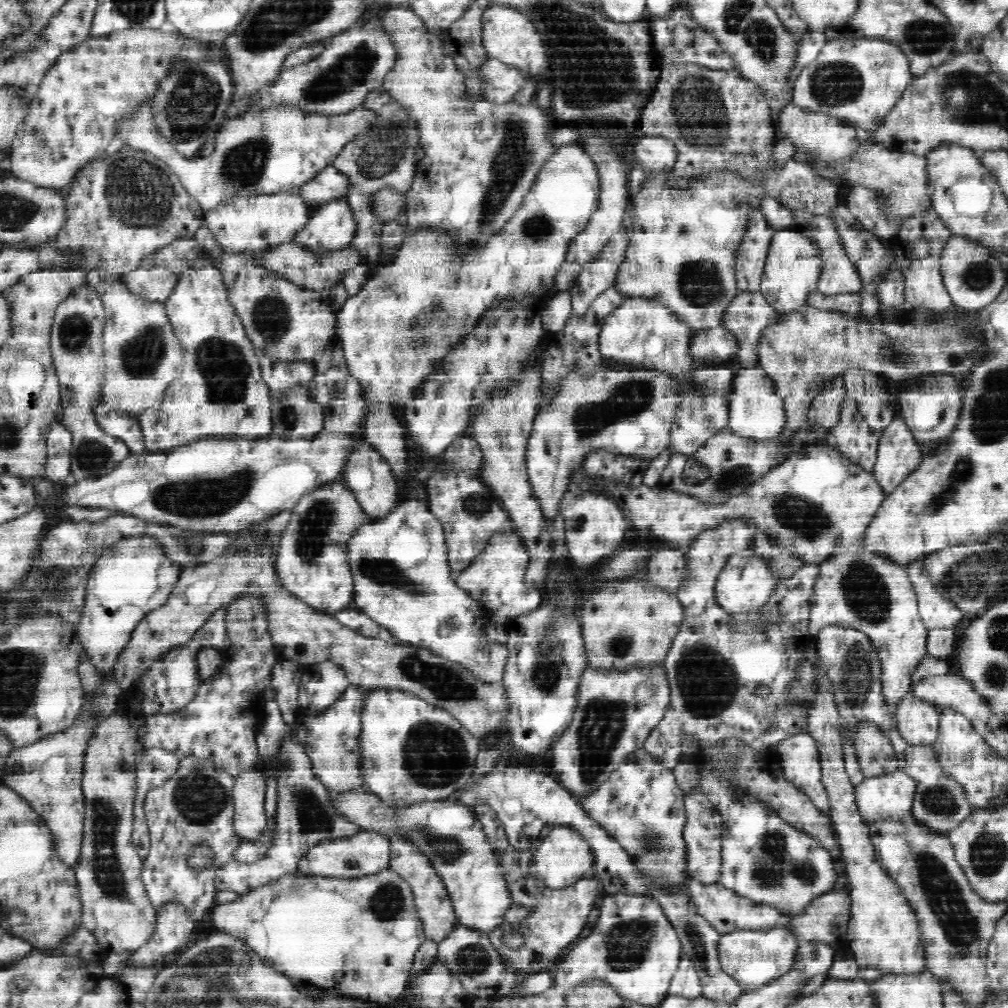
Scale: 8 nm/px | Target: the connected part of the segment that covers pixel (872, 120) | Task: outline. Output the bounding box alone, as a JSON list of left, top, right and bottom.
[791,33,913,136]

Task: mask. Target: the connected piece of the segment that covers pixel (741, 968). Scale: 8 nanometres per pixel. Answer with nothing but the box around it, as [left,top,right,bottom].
[717,923,799,992]

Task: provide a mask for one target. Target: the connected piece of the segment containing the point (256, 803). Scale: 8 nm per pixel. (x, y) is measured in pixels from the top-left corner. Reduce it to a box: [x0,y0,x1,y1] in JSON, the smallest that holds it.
[233,769,267,839]

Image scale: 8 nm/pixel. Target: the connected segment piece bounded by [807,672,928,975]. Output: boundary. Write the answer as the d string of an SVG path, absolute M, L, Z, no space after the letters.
M818 674L820 690L808 712L808 732L818 744L821 758L821 781L826 789L830 810L828 815L837 832L837 840L844 861L848 879L849 895L853 911L847 927L846 939L854 955L855 962L861 967L876 967L882 974L921 974L928 966L926 948L922 948L921 920L917 910L909 904L898 882L882 866L877 857L869 833L870 827L860 816L855 799L855 786L852 786L845 771L842 750L842 735L839 728L838 707L831 696L830 682L826 675Z

